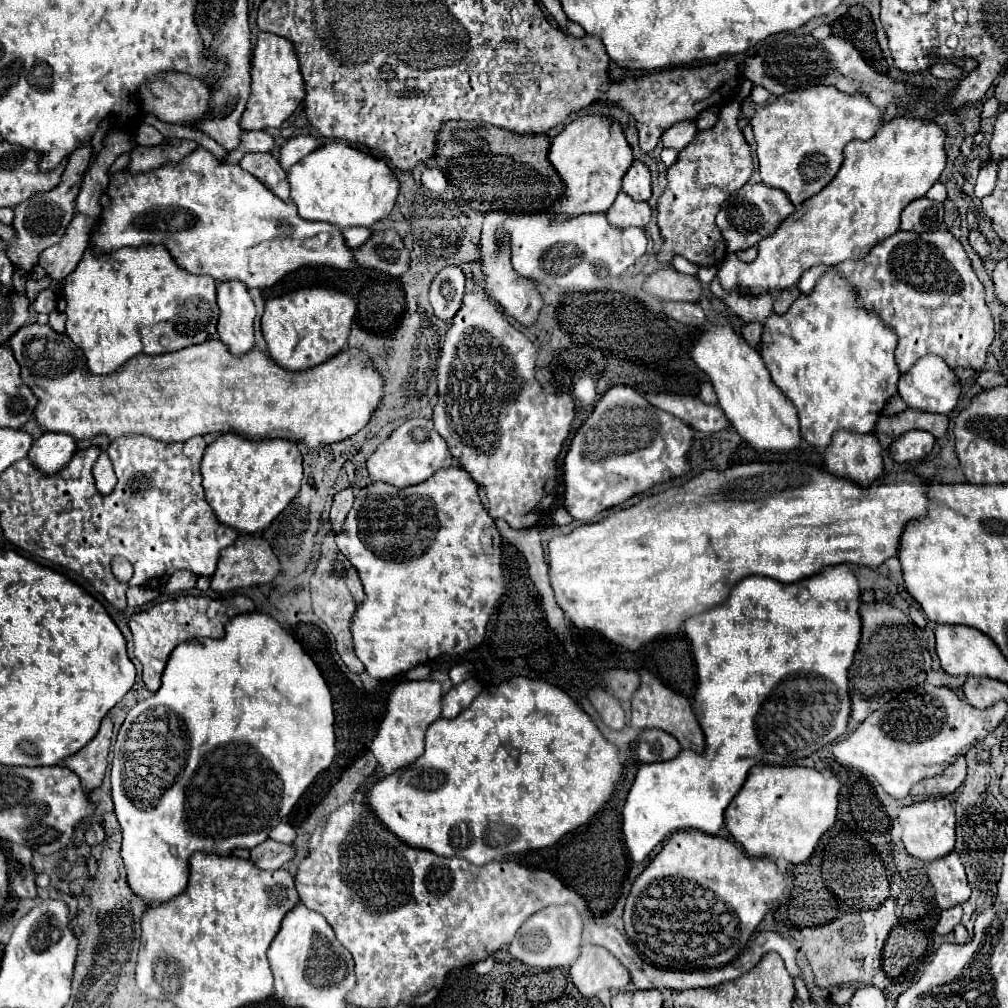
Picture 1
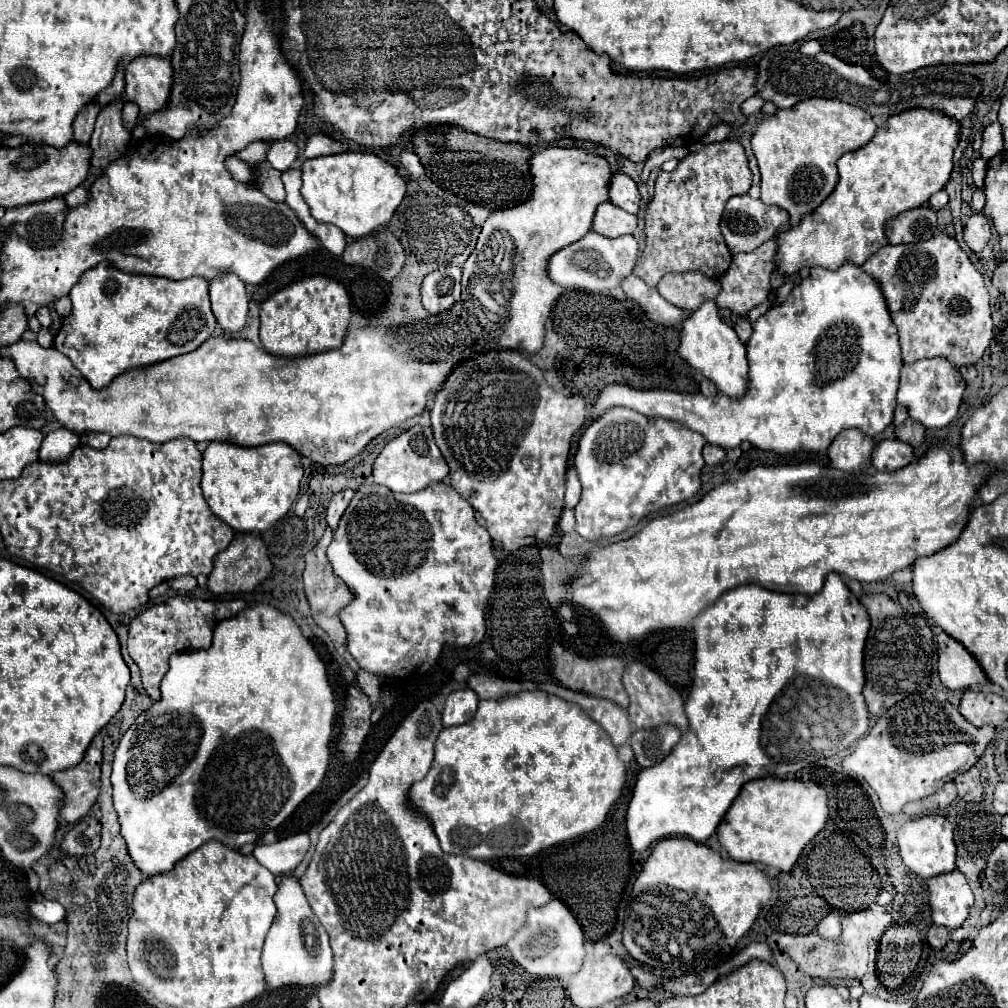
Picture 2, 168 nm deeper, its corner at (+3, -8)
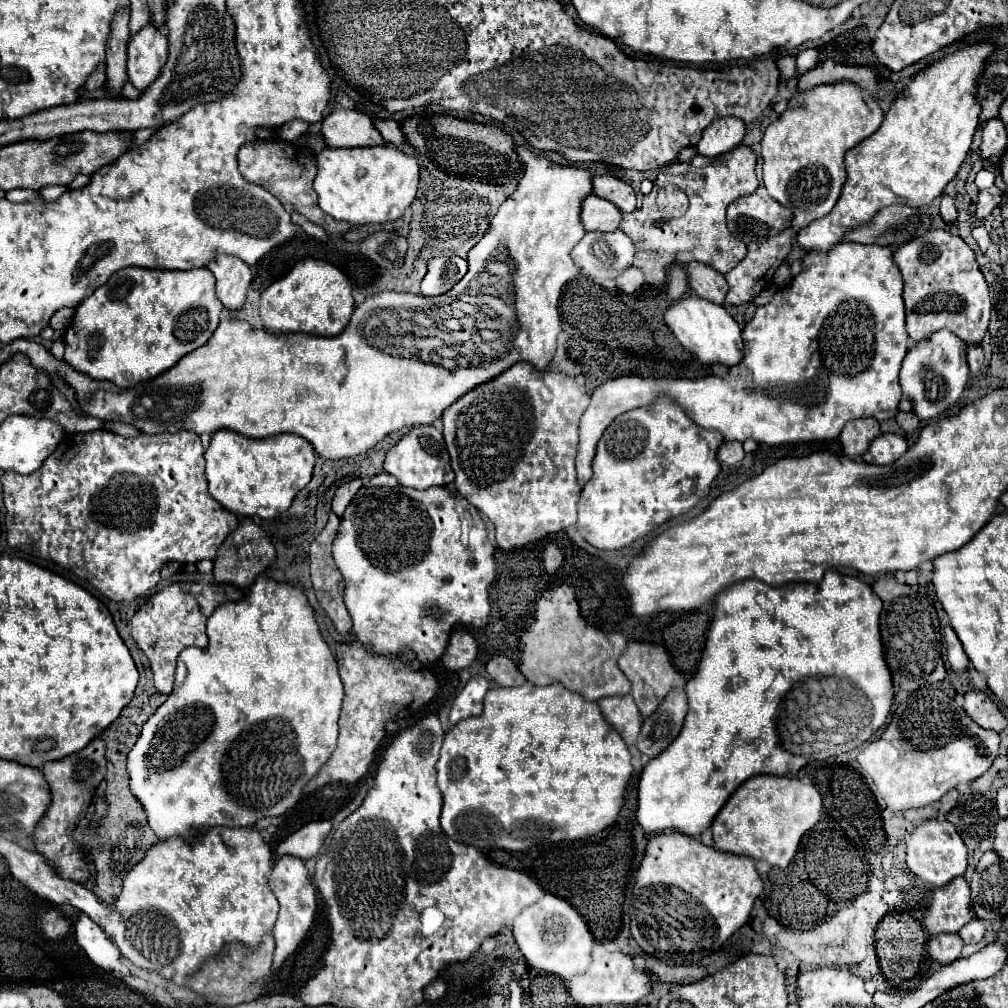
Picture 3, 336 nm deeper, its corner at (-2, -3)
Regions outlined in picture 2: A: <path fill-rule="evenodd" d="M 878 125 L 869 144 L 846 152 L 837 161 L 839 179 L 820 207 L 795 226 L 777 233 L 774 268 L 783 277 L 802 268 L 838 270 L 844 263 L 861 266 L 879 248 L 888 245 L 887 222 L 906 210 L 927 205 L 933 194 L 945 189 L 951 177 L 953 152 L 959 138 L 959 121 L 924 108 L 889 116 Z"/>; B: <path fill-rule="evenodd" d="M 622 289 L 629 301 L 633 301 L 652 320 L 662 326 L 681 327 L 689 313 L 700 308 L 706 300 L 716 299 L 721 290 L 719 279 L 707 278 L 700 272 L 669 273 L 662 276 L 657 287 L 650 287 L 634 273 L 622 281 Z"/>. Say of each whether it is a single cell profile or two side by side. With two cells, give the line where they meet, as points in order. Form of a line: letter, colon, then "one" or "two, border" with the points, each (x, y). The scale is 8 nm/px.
A: one
B: two, border (657, 287), (657, 291), (665, 299), (689, 312)

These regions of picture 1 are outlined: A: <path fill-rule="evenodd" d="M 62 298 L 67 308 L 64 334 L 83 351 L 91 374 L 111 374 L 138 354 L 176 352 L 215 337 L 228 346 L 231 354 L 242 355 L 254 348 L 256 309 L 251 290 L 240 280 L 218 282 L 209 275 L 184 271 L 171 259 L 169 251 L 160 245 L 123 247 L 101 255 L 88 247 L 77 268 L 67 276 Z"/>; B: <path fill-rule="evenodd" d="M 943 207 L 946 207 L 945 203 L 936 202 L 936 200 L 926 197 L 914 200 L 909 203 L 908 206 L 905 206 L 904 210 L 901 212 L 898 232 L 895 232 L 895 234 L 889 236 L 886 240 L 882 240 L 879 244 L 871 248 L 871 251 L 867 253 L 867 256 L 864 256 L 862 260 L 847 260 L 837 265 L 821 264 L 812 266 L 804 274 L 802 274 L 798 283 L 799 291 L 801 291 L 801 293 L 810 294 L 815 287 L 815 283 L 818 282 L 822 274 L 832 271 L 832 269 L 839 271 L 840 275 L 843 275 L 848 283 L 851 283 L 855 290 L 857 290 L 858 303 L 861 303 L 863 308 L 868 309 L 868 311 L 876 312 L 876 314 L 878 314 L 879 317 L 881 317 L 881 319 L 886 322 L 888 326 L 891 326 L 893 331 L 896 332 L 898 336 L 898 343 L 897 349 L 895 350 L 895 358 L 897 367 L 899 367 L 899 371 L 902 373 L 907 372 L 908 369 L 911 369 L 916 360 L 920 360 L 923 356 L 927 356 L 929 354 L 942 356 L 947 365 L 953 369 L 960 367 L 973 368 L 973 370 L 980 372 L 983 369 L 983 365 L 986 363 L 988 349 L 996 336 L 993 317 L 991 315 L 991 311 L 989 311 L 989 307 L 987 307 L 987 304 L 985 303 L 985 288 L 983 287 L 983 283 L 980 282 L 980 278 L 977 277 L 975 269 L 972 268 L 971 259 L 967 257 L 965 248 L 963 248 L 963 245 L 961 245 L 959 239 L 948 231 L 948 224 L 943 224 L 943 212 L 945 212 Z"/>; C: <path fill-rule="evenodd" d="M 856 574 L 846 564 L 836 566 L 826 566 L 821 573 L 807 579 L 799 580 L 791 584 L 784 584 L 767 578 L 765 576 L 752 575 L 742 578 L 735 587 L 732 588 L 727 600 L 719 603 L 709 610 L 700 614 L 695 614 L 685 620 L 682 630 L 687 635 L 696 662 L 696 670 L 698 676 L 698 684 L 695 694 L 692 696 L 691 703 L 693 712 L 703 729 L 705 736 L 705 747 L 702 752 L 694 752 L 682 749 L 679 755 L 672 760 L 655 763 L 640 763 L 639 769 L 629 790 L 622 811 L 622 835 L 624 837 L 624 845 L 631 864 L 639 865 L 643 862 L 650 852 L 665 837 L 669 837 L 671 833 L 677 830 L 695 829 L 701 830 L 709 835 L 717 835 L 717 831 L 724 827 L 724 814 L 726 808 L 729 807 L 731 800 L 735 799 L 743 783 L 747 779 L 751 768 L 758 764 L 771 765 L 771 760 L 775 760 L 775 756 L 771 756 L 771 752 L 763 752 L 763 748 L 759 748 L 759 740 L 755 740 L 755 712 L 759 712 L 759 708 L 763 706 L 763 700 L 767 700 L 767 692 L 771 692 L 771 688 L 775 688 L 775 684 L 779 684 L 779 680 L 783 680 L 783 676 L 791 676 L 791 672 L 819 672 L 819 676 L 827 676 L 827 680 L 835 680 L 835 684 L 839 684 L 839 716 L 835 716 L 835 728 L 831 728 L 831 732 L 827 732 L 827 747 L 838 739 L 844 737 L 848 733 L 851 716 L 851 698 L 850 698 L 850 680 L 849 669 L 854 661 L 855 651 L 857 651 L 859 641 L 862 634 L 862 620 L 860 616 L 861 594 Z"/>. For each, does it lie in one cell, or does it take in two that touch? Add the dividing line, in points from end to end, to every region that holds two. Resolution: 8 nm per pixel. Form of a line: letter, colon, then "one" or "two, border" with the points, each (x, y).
A: two, border (218, 282), (215, 289), (215, 298), (219, 310), (216, 322), (218, 336)
B: two, border (947, 228), (922, 233), (899, 229)
C: one

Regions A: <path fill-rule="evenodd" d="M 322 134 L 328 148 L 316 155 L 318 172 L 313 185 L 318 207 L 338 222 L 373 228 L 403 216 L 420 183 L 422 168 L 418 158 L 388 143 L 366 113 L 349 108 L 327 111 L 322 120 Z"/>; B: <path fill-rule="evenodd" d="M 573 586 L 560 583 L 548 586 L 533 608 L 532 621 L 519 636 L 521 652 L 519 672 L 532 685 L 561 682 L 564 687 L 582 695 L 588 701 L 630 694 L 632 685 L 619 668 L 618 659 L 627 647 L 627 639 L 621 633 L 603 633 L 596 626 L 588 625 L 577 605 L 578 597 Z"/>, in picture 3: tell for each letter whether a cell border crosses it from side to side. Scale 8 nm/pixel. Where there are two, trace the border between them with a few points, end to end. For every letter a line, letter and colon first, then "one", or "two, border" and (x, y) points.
A: two, border (388, 143), (371, 146), (328, 148)
B: one

